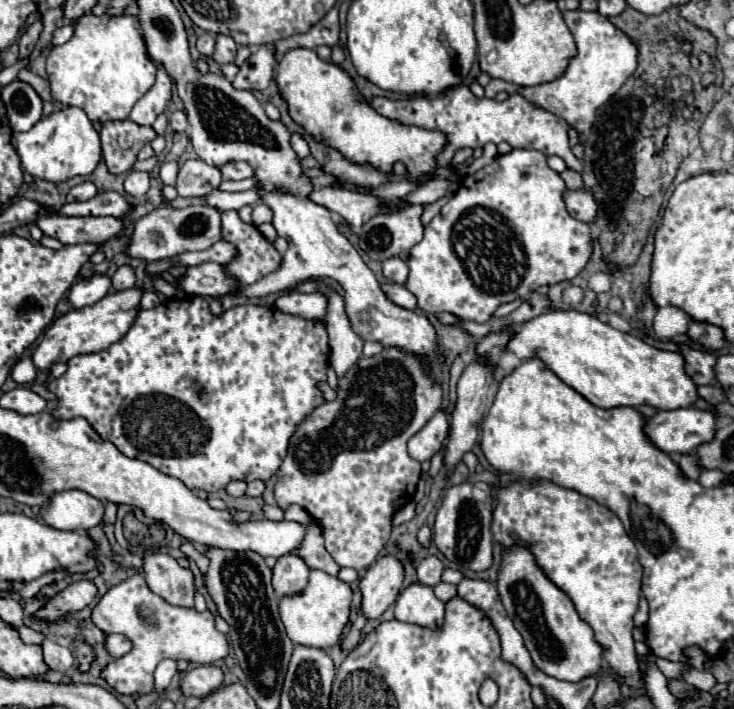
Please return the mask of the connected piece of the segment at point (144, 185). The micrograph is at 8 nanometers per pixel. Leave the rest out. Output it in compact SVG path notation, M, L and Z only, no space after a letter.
M132 171L124 181L124 191L128 195L144 195L150 187L150 177L144 171Z

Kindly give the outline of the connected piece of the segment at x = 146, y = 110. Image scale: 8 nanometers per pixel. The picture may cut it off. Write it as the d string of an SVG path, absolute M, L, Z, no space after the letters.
M158 65L156 83L134 105L134 109L132 109L132 113L130 113L128 119L134 121L134 123L138 123L138 125L152 125L156 121L156 117L166 109L166 105L170 101L170 95L172 95L172 79L164 71L164 67Z

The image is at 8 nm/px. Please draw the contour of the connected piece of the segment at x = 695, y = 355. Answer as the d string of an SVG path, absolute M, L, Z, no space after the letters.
M682 345L682 355L686 359L686 371L696 385L714 385L714 383L718 385L716 373L714 373L716 355L712 355L710 351L688 349L686 345Z

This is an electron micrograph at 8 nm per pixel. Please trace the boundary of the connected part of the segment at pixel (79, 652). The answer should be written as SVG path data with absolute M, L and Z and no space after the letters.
M74 641L74 651L76 651L76 659L78 659L78 667L82 671L88 671L92 659L94 659L94 651L88 643L82 643L82 641Z

